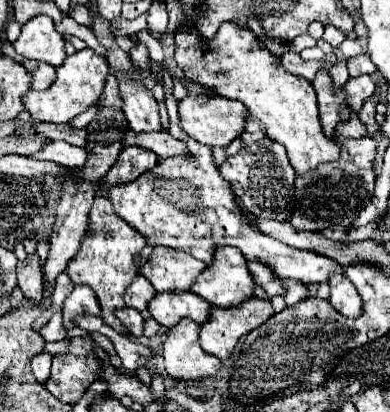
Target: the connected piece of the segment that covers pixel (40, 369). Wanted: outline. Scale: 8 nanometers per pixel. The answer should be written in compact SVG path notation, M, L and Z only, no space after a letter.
M41 352L41 354L33 356L31 368L33 368L33 374L35 374L37 382L45 382L49 378L49 370L51 370L51 354Z

